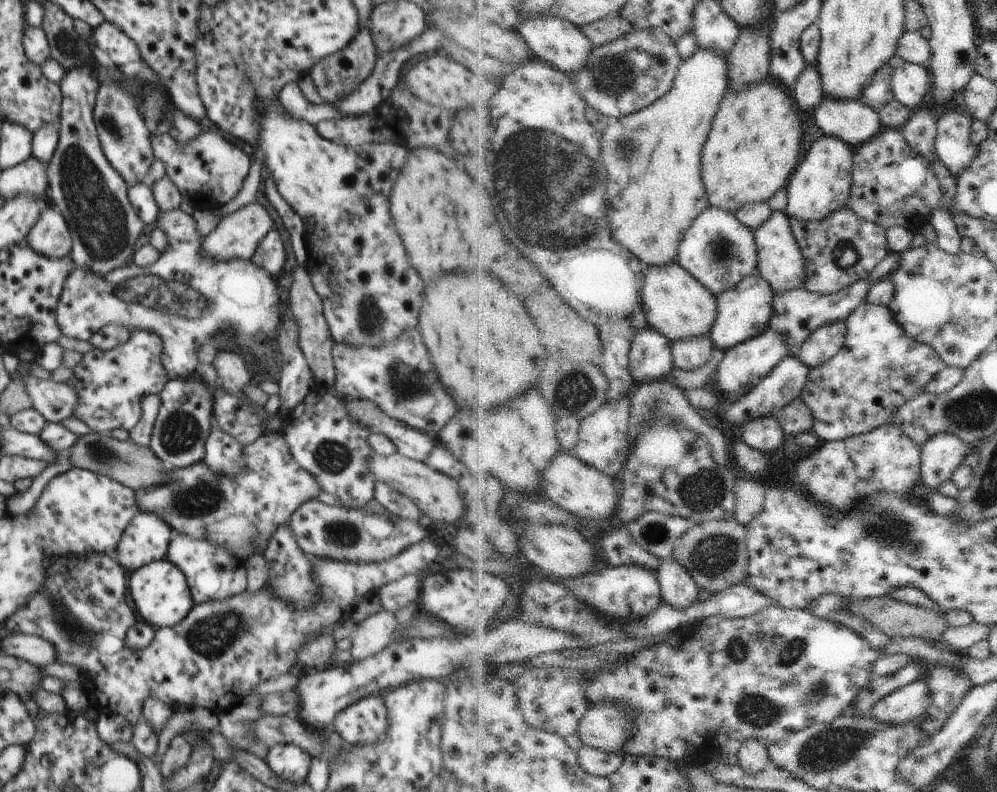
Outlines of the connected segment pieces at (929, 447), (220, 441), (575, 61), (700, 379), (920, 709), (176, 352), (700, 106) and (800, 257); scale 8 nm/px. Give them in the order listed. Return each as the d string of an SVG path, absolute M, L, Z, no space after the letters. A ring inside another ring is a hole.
M944 433L933 436L922 446L921 481L936 490L942 482L952 479L954 471L974 448L954 435Z
M214 425L211 426L201 461L218 474L232 476L243 469L243 448L233 436Z
M535 17L532 20L523 20L517 29L527 40L536 58L551 62L570 76L579 73L588 64L595 51L592 39L588 38L576 23L560 17Z
M716 347L711 361L706 366L700 367L694 371L685 371L684 369L675 367L674 372L672 372L666 380L670 380L672 384L676 384L677 387L683 389L704 387L706 383L716 377L721 362L725 359L726 353L727 352Z
M918 679L880 701L871 715L883 723L907 725L922 716L930 700L928 685Z
M182 209L161 212L156 226L166 232L169 247L153 265L139 267L130 262L105 275L97 275L92 271L74 266L72 272L66 277L55 310L61 334L88 341L104 325L120 325L131 330L156 333L163 342L161 361L163 368L167 370L169 380L178 377L202 379L209 384L214 398L215 390L221 386L221 380L212 364L204 364L198 360L196 349L201 344L210 342L210 338L220 332L233 332L238 344L237 348L246 355L251 370L265 371L278 379L278 354L276 350L272 350L276 348L275 342L272 346L270 342L278 335L282 306L279 301L278 286L272 278L252 260L210 261L204 257L201 252L201 242L204 237L196 230L194 217Z
M700 49L690 60L685 61L679 72L677 82L674 83L674 88L663 96L657 103L651 107L645 108L636 114L628 115L626 118L612 121L610 126L603 133L602 146L603 153L601 159L609 168L609 186L608 196L610 196L610 210L608 216L612 220L614 236L618 239L620 244L625 244L636 256L640 262L645 264L645 269L650 270L652 267L667 267L672 263L678 262L680 247L682 241L685 239L687 232L692 228L692 225L701 214L711 206L709 201L709 194L705 185L704 178L704 152L706 143L709 142L711 132L713 131L714 121L717 119L717 114L721 111L723 101L729 90L729 60L728 57L722 57L721 54L713 53L708 49Z
M778 211L770 222L755 230L759 246L758 274L773 284L776 294L801 289L807 281L807 260L786 211Z

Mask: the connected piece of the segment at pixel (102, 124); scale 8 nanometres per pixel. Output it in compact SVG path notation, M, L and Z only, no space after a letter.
M102 83L97 90L93 115L104 156L114 170L118 171L128 187L145 182L155 156L148 123L138 112L129 88L124 83Z

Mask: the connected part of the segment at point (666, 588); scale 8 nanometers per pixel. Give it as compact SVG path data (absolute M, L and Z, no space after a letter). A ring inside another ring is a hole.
M672 557L664 562L658 572L662 580L664 603L686 611L702 594L698 581L678 559Z

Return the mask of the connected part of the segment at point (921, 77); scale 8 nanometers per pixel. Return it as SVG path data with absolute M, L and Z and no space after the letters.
M906 62L904 66L898 67L894 73L893 89L895 96L905 105L918 110L922 104L926 92L928 92L928 72L926 68L918 66L918 63Z

